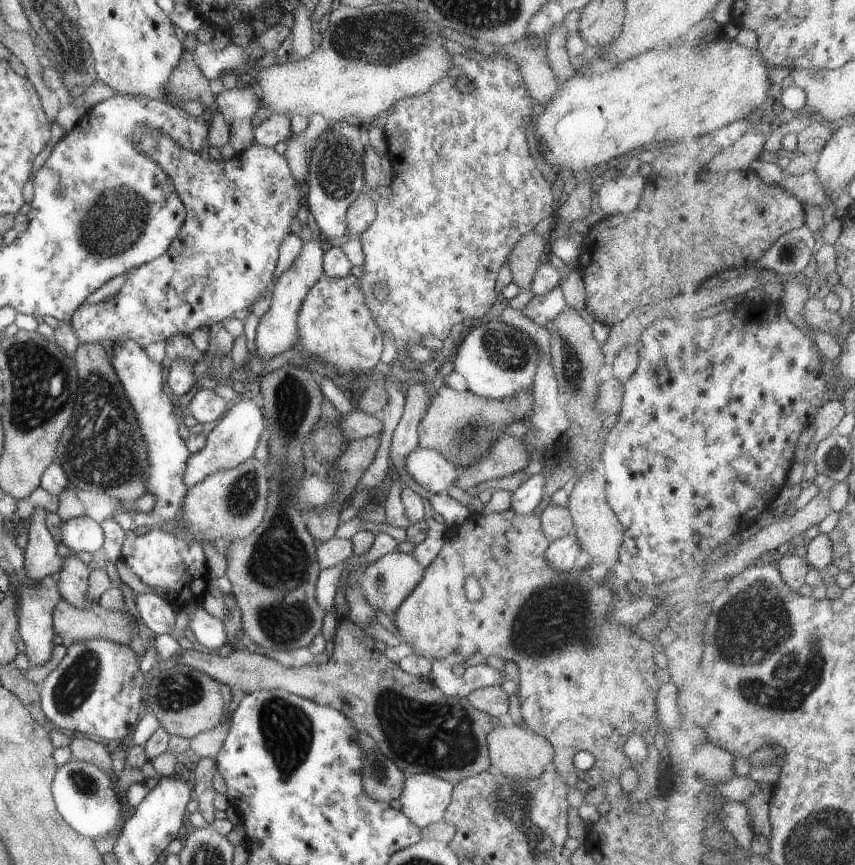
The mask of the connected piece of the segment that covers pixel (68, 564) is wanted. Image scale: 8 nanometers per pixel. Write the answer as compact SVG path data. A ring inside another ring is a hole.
M75 555L67 556L66 558L62 558L62 560L63 566L61 566L61 572L58 572L56 576L57 589L59 590L61 599L65 600L73 608L85 608L85 610L91 608L93 604L97 604L97 602L93 602L93 600L87 598L88 575L91 572L87 570L87 565L83 564Z

